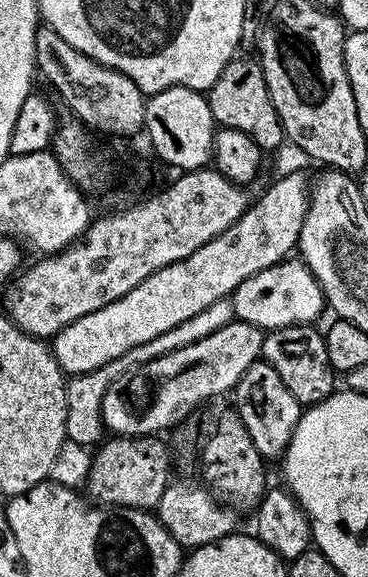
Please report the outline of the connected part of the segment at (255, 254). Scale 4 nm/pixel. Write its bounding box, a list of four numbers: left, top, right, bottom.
[50,172,310,377]

